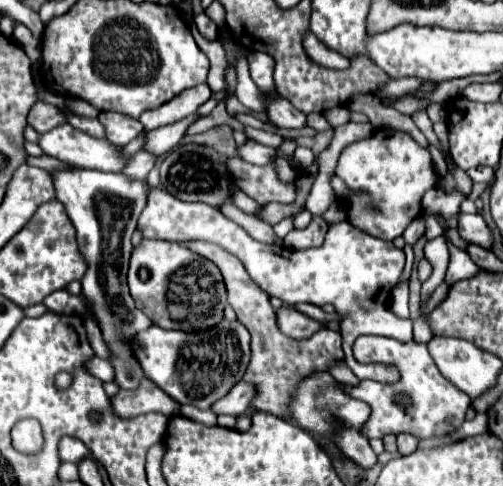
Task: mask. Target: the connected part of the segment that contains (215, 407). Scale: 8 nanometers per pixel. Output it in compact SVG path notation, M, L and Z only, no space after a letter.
M241 380L239 384L233 386L233 390L231 390L227 396L223 396L219 402L211 404L211 410L213 410L217 416L219 416L219 414L241 416L241 414L245 414L245 410L247 410L247 406L251 404L253 396L255 396L255 388L253 388L251 384L247 384L247 382Z

